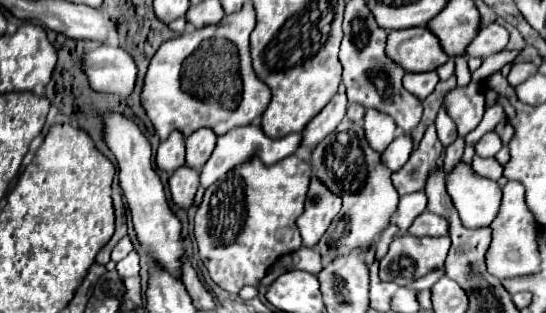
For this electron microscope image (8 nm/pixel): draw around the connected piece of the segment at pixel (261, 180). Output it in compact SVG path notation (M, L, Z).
M289 155L275 165L263 165L259 159L237 165L225 177L215 181L205 189L203 201L195 213L195 239L199 247L199 257L209 271L209 277L225 291L239 293L245 285L259 285L267 269L283 255L293 253L301 247L301 235L295 225L297 217L303 213L303 203L307 197L311 179L311 167L297 155Z

